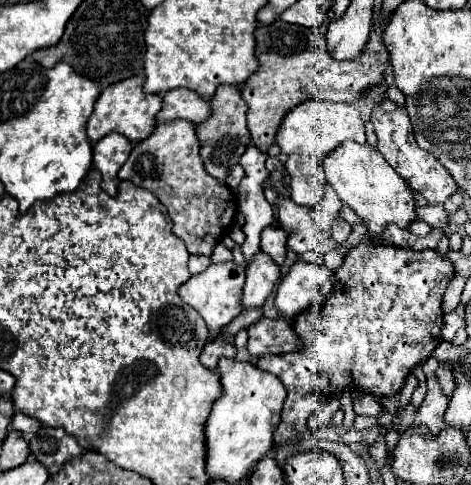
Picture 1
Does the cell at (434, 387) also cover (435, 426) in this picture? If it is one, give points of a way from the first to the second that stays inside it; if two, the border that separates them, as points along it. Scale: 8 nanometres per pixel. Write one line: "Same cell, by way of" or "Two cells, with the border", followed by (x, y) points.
Same cell, by way of (433, 407)

